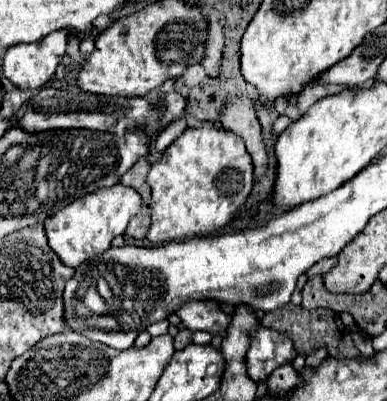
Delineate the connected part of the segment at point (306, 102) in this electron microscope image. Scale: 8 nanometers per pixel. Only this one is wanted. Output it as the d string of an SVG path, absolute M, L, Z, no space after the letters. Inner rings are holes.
M308 85L300 95L298 95L298 109L302 113L306 113L316 101L324 99L326 95L332 95L336 91L340 91L342 87L336 87L336 85L330 85L330 87L322 87L322 85Z

